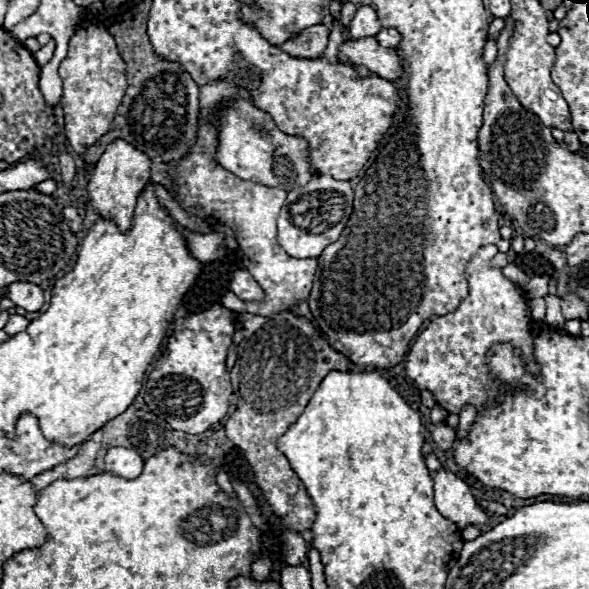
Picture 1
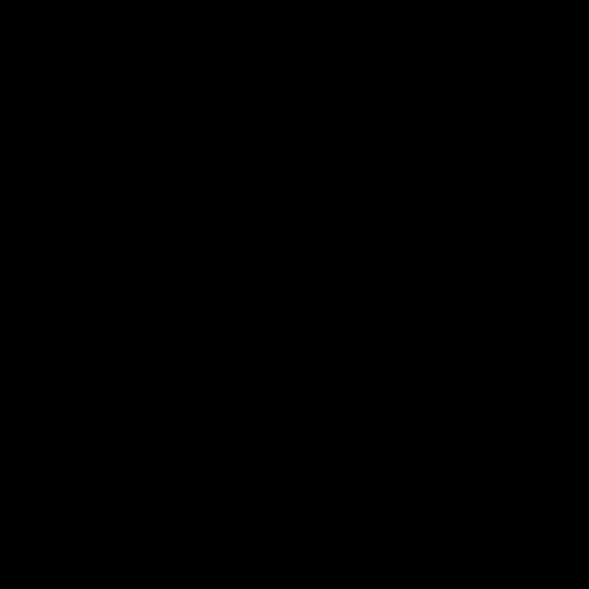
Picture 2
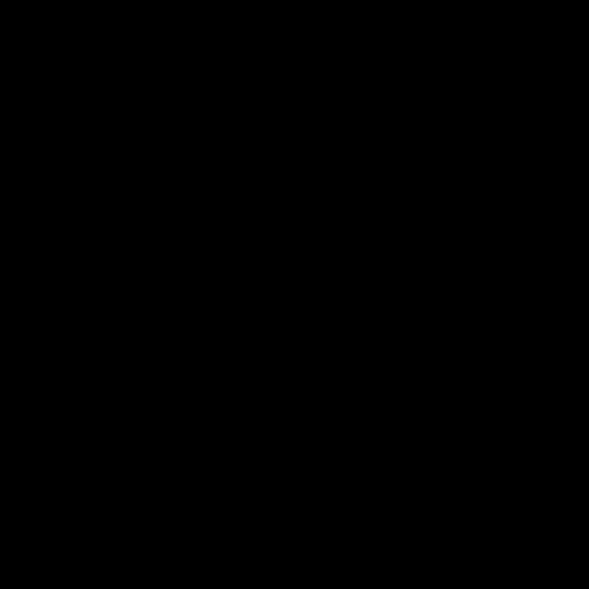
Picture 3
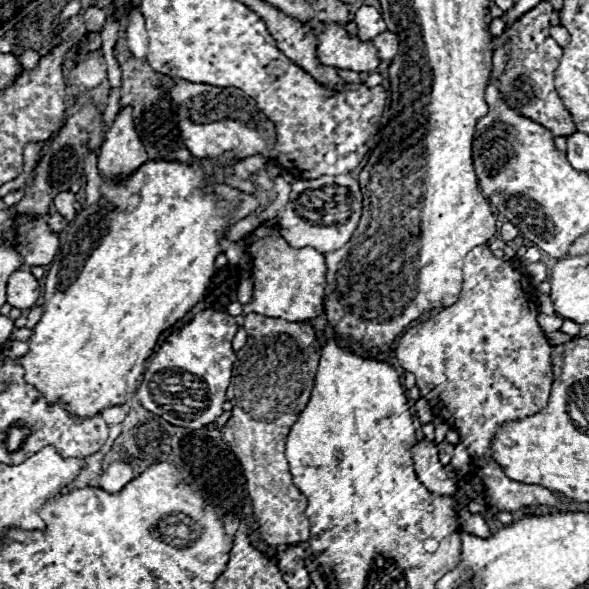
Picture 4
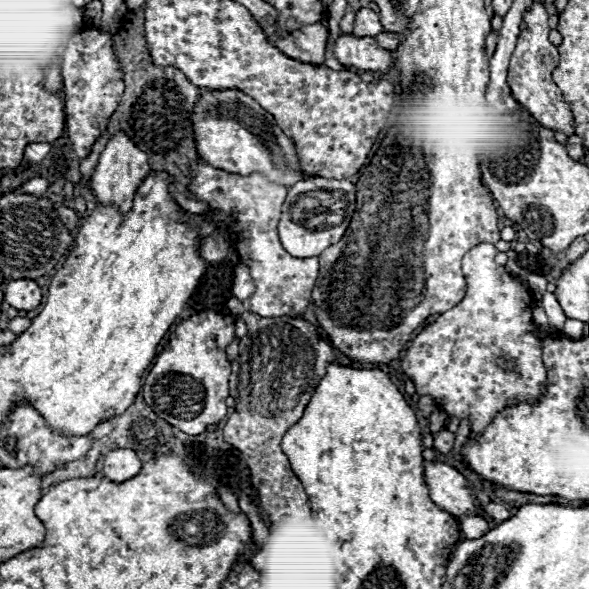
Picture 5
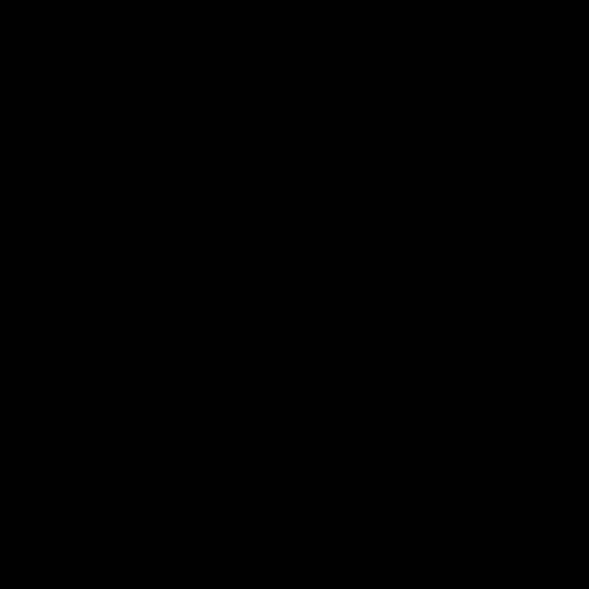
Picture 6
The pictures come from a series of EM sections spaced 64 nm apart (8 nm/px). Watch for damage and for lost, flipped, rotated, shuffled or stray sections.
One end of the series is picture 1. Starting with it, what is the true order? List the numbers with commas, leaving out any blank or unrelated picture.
1, 5, 4

